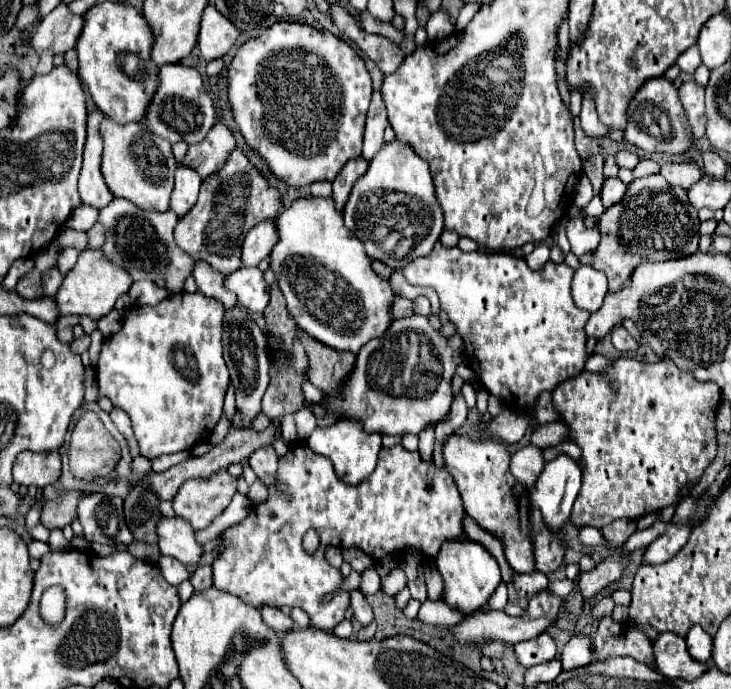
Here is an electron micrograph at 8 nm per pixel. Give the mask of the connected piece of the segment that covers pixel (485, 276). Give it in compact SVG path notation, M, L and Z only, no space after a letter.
M440 242L434 244L434 250L424 256L424 258L416 258L412 260L412 264L408 264L404 268L404 274L408 278L410 284L414 286L424 286L424 288L432 288L438 292L440 296L440 308L448 314L448 318L454 322L456 330L458 330L458 336L464 340L464 348L466 348L466 354L472 362L472 370L480 376L480 374L490 374L490 382L482 382L482 386L494 394L496 398L500 398L504 404L512 404L512 406L518 406L518 408L534 408L540 394L544 390L552 390L556 388L556 384L562 384L564 380L580 374L584 370L584 364L588 360L588 352L586 352L586 332L584 332L584 324L588 322L590 318L590 312L584 312L580 308L576 308L574 300L572 300L572 294L570 294L570 282L572 282L572 276L574 276L574 270L566 264L554 264L554 262L546 262L544 268L540 270L530 270L526 266L526 262L522 258L516 258L516 256L510 256L510 254L502 254L502 252L470 252L470 254L464 254L460 248L446 248L442 246Z

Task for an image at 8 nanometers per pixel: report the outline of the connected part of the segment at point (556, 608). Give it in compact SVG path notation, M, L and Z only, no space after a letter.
M548 588L540 590L538 594L534 594L528 602L528 608L526 608L526 614L524 616L518 616L518 618L512 618L504 612L488 612L488 614L472 614L470 618L466 618L462 624L458 624L456 628L452 628L454 636L458 638L460 644L476 644L476 642L484 642L484 640L504 640L504 642L510 642L510 644L516 644L520 640L530 640L530 638L536 638L538 634L542 634L544 630L548 630L562 614L562 602L564 598L562 596L556 596L552 594Z

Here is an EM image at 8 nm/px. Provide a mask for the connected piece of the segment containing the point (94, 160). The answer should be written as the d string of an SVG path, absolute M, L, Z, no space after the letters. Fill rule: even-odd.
M94 112L88 116L88 138L84 148L84 162L78 182L78 192L84 204L100 210L110 204L114 198L108 186L104 184L104 178L100 174L100 154L102 154L102 138L98 134L98 124L102 120L102 112Z

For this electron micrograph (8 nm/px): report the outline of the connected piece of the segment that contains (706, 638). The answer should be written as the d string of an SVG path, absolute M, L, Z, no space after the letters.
M692 626L686 636L688 652L698 662L708 662L712 656L712 636L702 626Z

